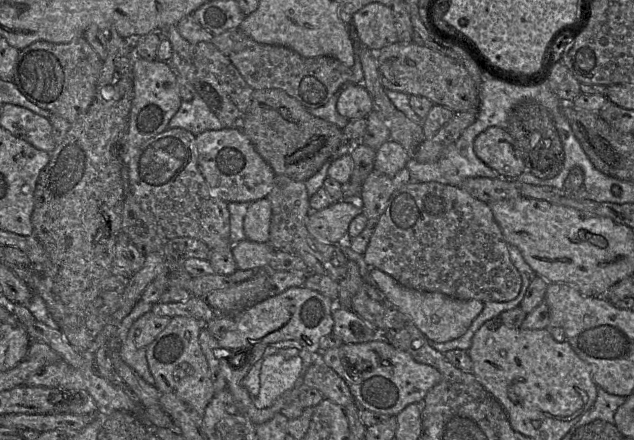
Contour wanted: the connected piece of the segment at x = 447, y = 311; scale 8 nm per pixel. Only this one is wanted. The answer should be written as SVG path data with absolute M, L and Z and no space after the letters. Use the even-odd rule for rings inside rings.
M371 268L370 277L384 296L413 324L436 343L443 343L461 337L470 327L473 320L483 310L484 303L476 300L461 300L452 298L440 292L424 292L405 287L383 271Z

